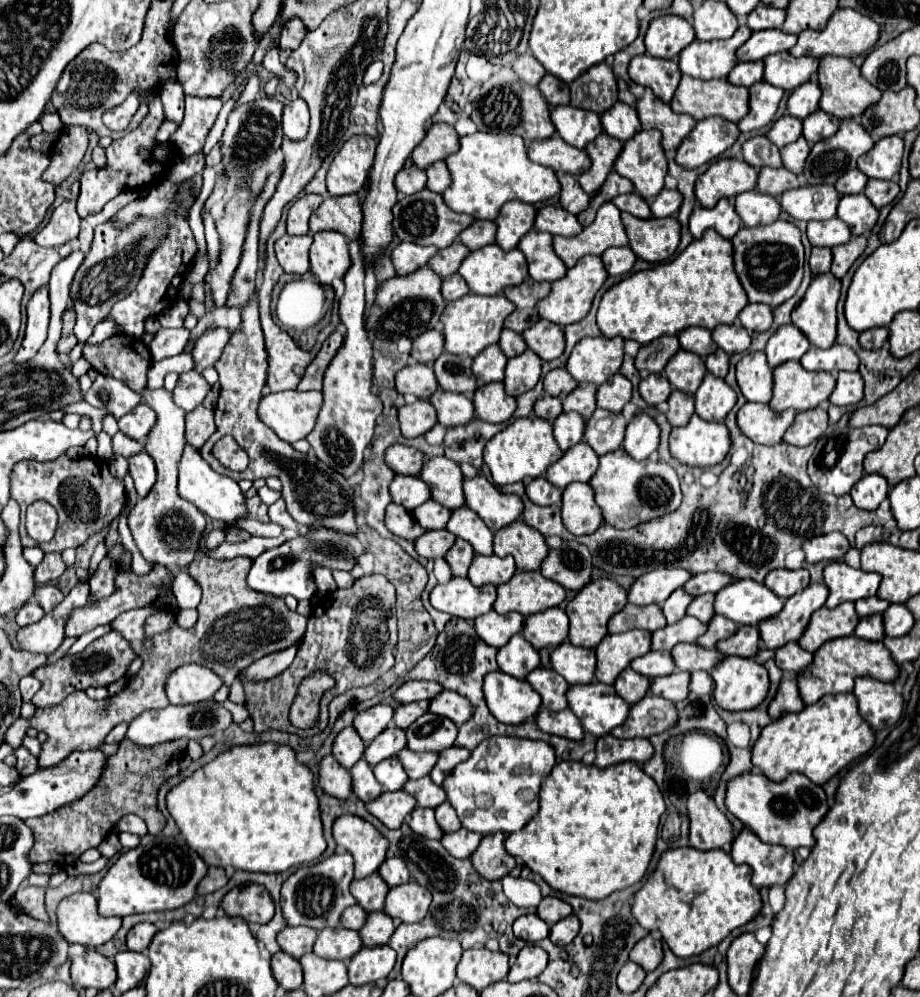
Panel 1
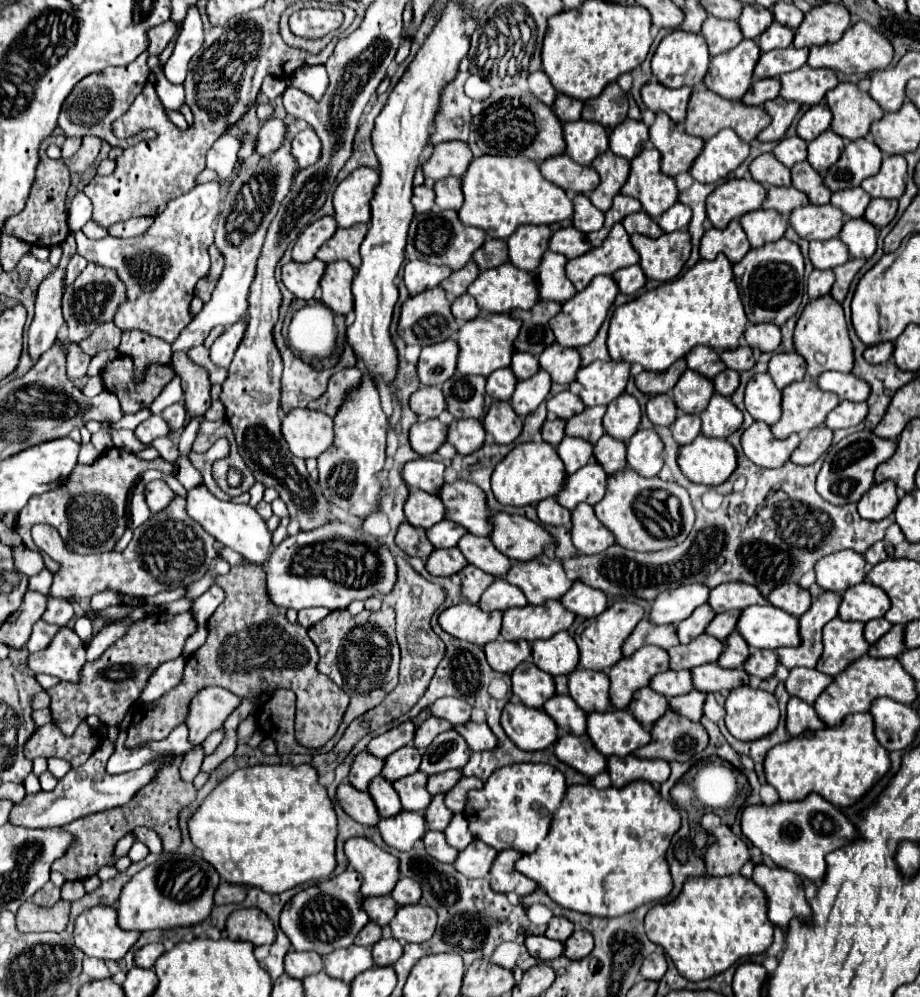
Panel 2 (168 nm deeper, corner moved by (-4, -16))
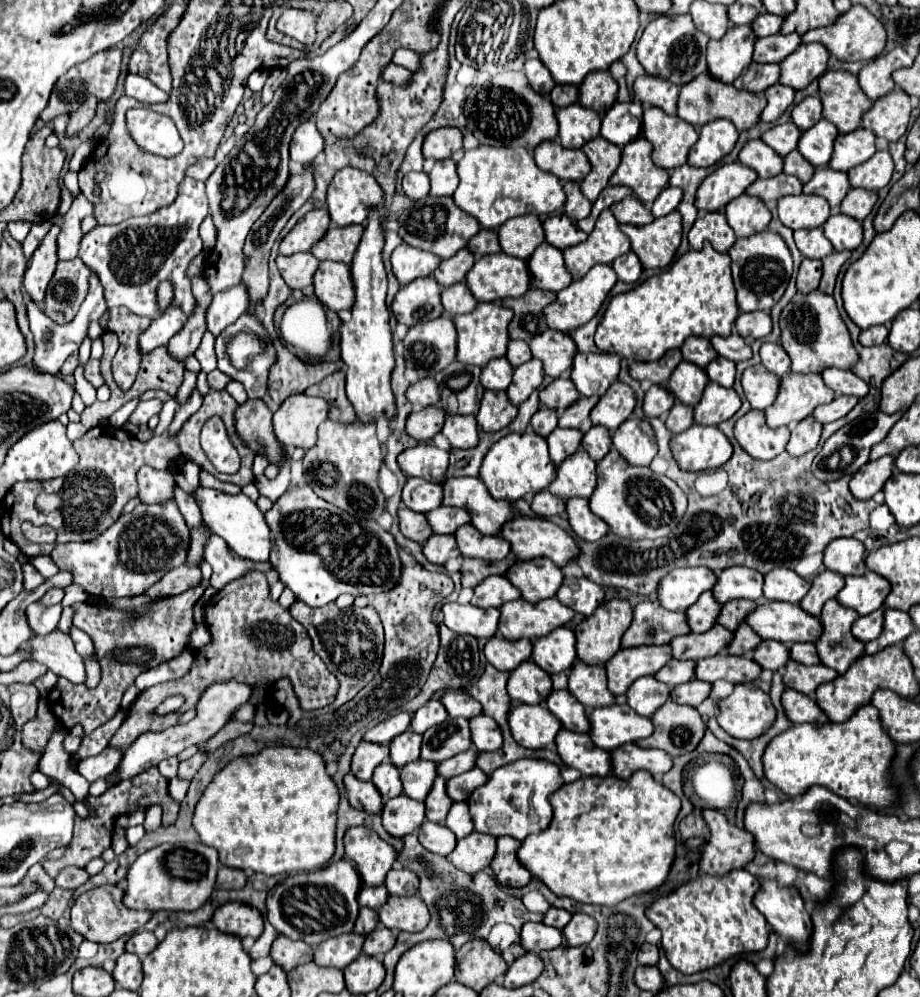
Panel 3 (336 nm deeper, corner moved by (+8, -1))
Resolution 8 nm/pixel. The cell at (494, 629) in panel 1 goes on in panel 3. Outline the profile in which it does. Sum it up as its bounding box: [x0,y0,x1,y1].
[484,637,532,673]

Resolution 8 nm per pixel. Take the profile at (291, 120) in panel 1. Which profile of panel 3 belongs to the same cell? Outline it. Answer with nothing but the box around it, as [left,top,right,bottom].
[290,121,324,167]

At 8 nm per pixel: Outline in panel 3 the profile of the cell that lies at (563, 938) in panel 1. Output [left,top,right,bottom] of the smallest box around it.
[562,913,596,945]

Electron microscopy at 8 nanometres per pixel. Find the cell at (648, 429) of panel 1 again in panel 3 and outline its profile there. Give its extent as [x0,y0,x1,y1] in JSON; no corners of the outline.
[612,417,656,467]

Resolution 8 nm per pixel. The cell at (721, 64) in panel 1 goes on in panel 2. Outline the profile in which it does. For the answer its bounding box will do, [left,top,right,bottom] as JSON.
[704,40,760,100]

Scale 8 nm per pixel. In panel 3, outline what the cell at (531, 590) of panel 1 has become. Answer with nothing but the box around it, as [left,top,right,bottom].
[500,599,574,641]

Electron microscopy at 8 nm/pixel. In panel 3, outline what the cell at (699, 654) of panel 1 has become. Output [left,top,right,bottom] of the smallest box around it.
[696,653,762,685]

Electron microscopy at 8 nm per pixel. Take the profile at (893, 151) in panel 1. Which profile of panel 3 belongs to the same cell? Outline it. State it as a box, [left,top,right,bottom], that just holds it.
[848,151,894,191]

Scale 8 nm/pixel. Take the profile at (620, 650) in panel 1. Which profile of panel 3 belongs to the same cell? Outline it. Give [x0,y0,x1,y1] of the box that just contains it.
[608,645,672,697]

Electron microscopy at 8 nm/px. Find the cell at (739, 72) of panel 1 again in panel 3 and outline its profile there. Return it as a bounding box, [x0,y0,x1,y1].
[740,63,780,93]

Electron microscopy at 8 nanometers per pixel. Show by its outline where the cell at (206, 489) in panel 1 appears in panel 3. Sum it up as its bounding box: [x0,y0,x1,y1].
[194,487,272,561]

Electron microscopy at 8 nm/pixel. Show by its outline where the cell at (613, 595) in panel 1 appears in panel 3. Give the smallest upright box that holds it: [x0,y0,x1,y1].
[576,599,632,665]

